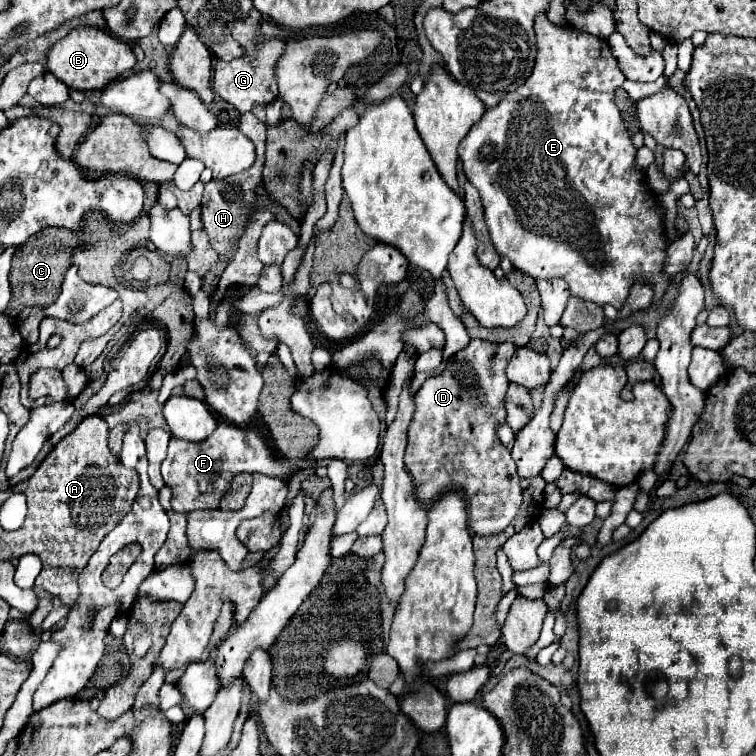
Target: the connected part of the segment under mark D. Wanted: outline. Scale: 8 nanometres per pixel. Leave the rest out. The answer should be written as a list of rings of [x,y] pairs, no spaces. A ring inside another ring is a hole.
[[[471,340],[469,346],[457,352],[445,366],[443,374],[431,376],[417,390],[417,412],[409,426],[409,444],[405,454],[405,468],[413,478],[417,500],[425,506],[431,506],[447,492],[459,492],[467,500],[467,524],[473,534],[489,536],[503,532],[515,518],[523,496],[519,488],[519,476],[511,452],[499,442],[495,426],[505,422],[505,386],[509,380],[505,376],[507,360],[515,352],[515,344]]]

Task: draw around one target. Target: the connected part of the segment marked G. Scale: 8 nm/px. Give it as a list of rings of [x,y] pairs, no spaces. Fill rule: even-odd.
[[[255,10],[251,12],[251,16],[247,20],[231,22],[229,30],[231,30],[233,38],[245,50],[245,56],[235,58],[231,62],[215,60],[215,68],[213,68],[213,90],[221,98],[225,98],[229,104],[233,104],[241,114],[251,112],[255,106],[267,106],[277,98],[275,64],[277,64],[277,58],[283,54],[285,42],[277,38],[261,40],[259,24],[261,24],[261,14]]]

